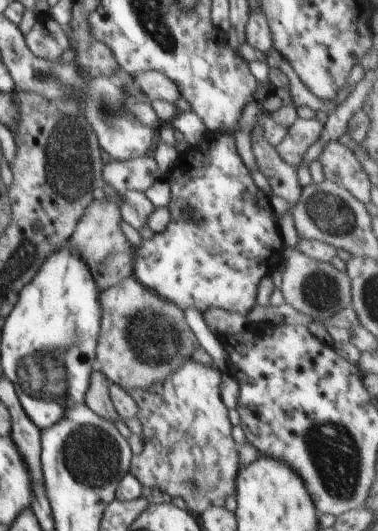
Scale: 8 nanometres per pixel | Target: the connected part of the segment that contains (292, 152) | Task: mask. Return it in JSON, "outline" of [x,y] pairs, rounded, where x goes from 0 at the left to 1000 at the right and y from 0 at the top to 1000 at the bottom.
{"outline":[[[833,220],[820,226],[786,224],[762,239],[757,260],[728,277],[735,294],[757,309],[786,316],[815,279],[847,260],[854,243],[857,235]]]}

